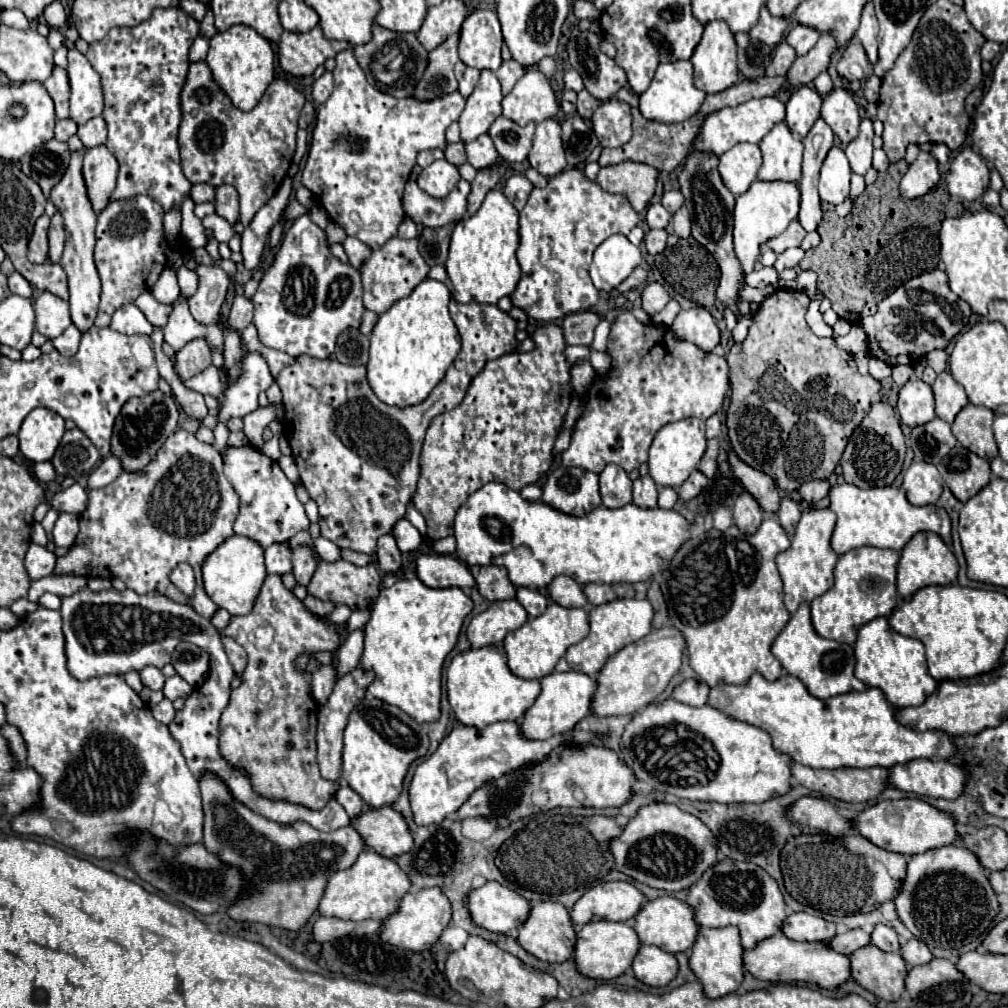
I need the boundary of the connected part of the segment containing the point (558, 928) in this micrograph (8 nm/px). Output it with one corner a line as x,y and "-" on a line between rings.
540,902
532,906
526,922
518,928
516,940
526,952
534,954
544,962
564,962
572,958
574,938
576,938
576,932
574,932
574,926
570,924
568,910
560,902

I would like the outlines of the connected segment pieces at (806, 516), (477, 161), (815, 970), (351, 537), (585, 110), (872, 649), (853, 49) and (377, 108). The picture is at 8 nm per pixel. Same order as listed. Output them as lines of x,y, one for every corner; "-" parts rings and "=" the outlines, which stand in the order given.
828,508
826,510
804,510
796,526
796,532
792,536
790,548
776,556
776,566
784,582
784,606
790,614
794,614
794,610
802,602
812,602
814,598
828,592
834,584
832,572
838,562
838,556
830,548
830,536
832,536
834,524
836,524
836,514
=
482,134
478,140
468,142
466,144
466,154
468,154
468,162
480,170
480,168
490,168
494,164
498,164
498,152
490,140
488,134
=
782,932
758,942
752,950
744,952
744,968
764,982
808,982
822,988
836,988
850,978
848,956
834,952
822,942
794,942
=
450,302
450,316
460,332
462,350
456,360
464,360
464,368
448,368
444,380
430,392
430,396
416,406
388,406
384,404
366,382
364,366
346,366
338,360
318,360
310,356
298,356
296,364
280,372
280,390
284,400
284,434
292,448
292,458
298,466
300,480
308,490
310,498
320,510
320,530
322,536
332,540
338,548
350,548
354,552
374,554
380,536
392,532
394,524
406,516
406,508
416,494
416,484
420,478
420,452
424,444
426,430
434,416
454,410
470,386
470,380
484,368
488,360
502,354
514,352
516,322
502,312
496,304
458,304
=
584,88
584,90
578,92
578,102
576,102
576,106
578,106
578,114
580,114
584,120
590,120
592,114
596,112
596,108
598,108
602,102
604,102
604,100
594,98
594,96
=
876,618
858,630
854,656
856,678
862,680
868,688
882,690
886,694
886,700
896,708
920,706
938,686
938,682
926,670
922,642
894,632
888,624
888,618
=
854,38
848,42
848,46
842,50
842,56
838,60
838,74
848,78
850,82
854,80
866,80
870,76
870,62
866,58
866,52
862,44
=
352,48
342,50
336,56
334,90
330,98
318,106
312,144
306,166
302,170
302,184
308,190
312,190
318,204
328,212
328,216
336,224
340,224
346,230
348,236
356,236
372,250
378,250
390,238
396,236
396,228
404,220
402,192
408,174
416,164
416,154
432,148
446,148
446,128
460,118
464,104
466,100
460,92
452,92
432,102
418,102
412,98
398,100
394,96
388,96
368,84
364,72
360,70
354,58

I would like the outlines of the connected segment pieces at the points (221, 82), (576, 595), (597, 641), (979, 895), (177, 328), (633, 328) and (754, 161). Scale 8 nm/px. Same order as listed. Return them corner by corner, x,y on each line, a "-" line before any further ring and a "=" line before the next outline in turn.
232,26
226,32
216,34
210,40
206,64
212,70
212,76
218,82
218,86
232,100
232,104
236,108
244,110
244,112
252,110
260,102
266,88
274,80
274,50
272,50
272,44
248,26
=
570,576
554,578
554,582
548,586
548,590
550,590
550,598
564,608
584,608
584,606
588,606
588,598
586,598
582,586
=
618,598
614,602
594,606
590,610
590,614
588,614
588,618
590,618
590,634
582,642
572,644
566,650
566,662
570,664
570,668
574,672
596,676
596,672
602,668
602,664
608,660
610,654
614,654
616,650
620,650
626,644
632,644
632,642
644,638
652,630
652,626
650,626
652,616
654,616
654,610
652,610
652,606
650,606
650,602
646,598
644,600
=
948,844
908,860
900,894
894,898
902,924
930,948
962,948
984,936
998,912
996,894
978,858
960,844
=
178,296
178,300
174,302
170,320
164,328
164,340
174,348
174,352
178,352
182,346
186,346
194,338
210,338
210,342
222,352
222,344
224,344
222,330
218,326
206,328
198,324
188,312
188,302
182,296
=
630,312
620,314
614,320
608,352
612,354
610,372
608,376
598,378
590,392
584,396
584,412
574,426
572,444
566,452
562,452
564,466
578,466
600,474
608,464
618,464
626,472
632,472
634,468
640,468
644,462
648,462
650,444
664,424
684,418
710,418
722,408
724,396
730,390
730,368
726,358
716,356
712,352
704,352
690,342
674,338
670,328
640,324
=
740,142
720,156
718,172
724,180
724,186
734,196
742,196
756,180
760,164
762,164
760,148
756,144

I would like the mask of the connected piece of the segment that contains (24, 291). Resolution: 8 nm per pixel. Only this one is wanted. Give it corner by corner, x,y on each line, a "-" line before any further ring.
14,272
12,276
8,276
8,286
10,286
12,294
24,296
24,298
32,296
32,286
30,286
30,282
20,272

